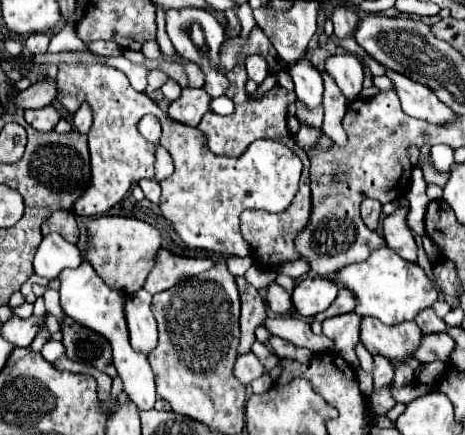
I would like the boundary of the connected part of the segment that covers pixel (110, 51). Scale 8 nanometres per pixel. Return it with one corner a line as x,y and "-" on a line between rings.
90,42
90,44
86,44
86,48
94,54
102,54
102,56
120,56
122,54
122,48
112,42

